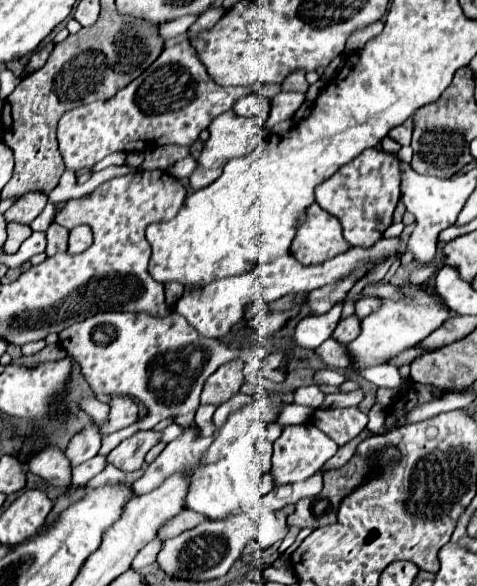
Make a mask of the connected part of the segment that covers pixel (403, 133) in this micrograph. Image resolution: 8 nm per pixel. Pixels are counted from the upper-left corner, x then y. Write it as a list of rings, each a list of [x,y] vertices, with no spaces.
[[[409,118],[409,120],[405,120],[401,126],[393,128],[393,130],[389,132],[389,138],[393,138],[395,142],[399,142],[401,146],[407,146],[407,144],[411,142],[411,132],[413,132],[413,120]]]

